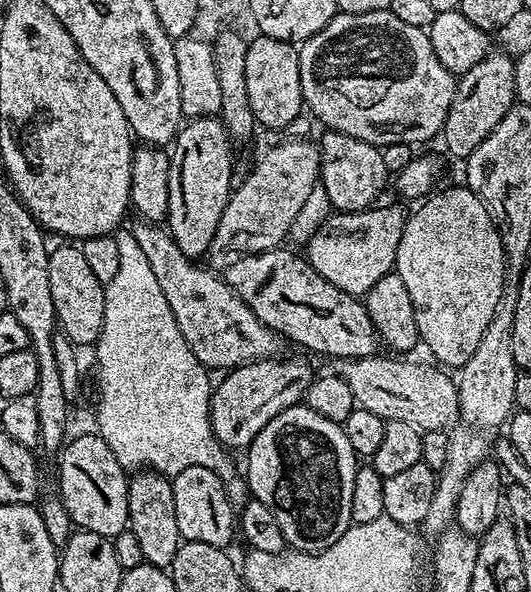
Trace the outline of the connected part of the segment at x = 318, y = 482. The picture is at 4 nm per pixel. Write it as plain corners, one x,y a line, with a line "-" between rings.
298,403
282,410
278,418
252,439
246,449
251,499
262,502
282,529
285,545
298,552
321,552
352,523
350,498
354,495
354,474
358,457
346,439
343,427
322,418
313,408

